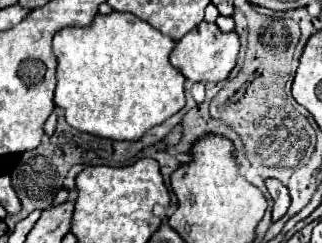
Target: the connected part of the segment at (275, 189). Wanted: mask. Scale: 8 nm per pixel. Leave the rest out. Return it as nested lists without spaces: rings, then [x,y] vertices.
[[[267,179],[265,185],[267,185],[267,189],[269,189],[271,197],[273,197],[273,203],[275,203],[273,205],[273,221],[279,221],[287,213],[289,205],[291,205],[289,191],[287,191],[287,187],[283,183],[273,181],[273,179]]]

